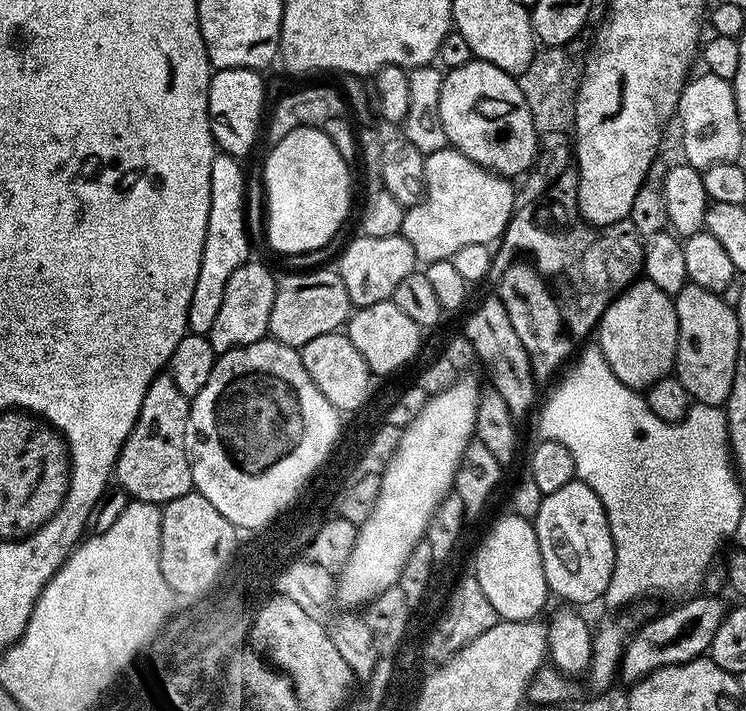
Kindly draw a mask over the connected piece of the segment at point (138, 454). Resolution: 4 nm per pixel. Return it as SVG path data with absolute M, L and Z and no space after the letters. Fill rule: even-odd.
M161 374L152 379L146 390L146 398L142 398L134 430L130 430L114 469L115 483L131 499L163 506L193 491L192 462L186 446L189 407L189 397L174 386L171 374Z

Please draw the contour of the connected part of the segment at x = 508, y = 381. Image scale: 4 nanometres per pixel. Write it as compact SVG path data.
M494 294L484 299L467 318L462 335L472 344L475 357L490 371L493 391L501 395L512 419L522 422L536 400L537 385L533 378L529 356L518 338L514 321L506 314L500 298Z

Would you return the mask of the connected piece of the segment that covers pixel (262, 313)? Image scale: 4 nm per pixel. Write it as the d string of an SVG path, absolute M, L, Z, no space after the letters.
M249 258L245 264L238 266L238 270L234 270L234 274L230 274L218 318L214 318L214 326L210 326L207 335L210 346L217 354L250 346L268 336L270 306L274 306L276 282L277 277L272 276L271 270L266 265L259 264L256 258Z

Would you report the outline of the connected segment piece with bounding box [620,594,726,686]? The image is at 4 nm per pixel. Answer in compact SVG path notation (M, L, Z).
M693 595L677 603L680 604L677 608L662 613L650 624L644 625L633 640L631 637L625 643L624 657L620 660L620 672L622 680L624 676L625 685L636 684L659 668L699 660L711 649L714 634L718 634L718 626L724 621L726 607L716 596L700 595Z

